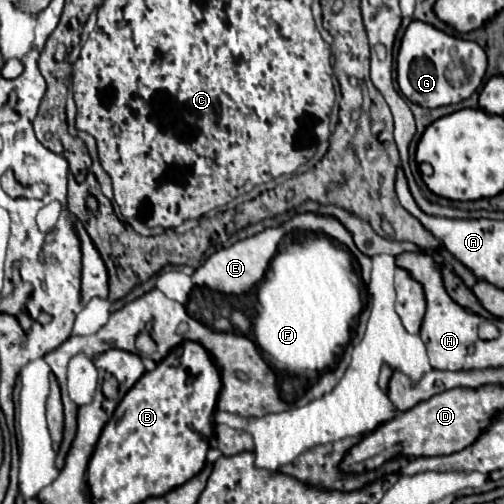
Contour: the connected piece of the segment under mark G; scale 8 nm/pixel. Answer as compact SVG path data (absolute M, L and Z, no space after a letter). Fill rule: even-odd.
M414 20L404 32L398 50L398 86L400 92L414 104L424 108L438 108L448 104L458 104L472 96L486 76L486 52L470 40L452 38L424 22ZM454 50L454 66L452 66Z

